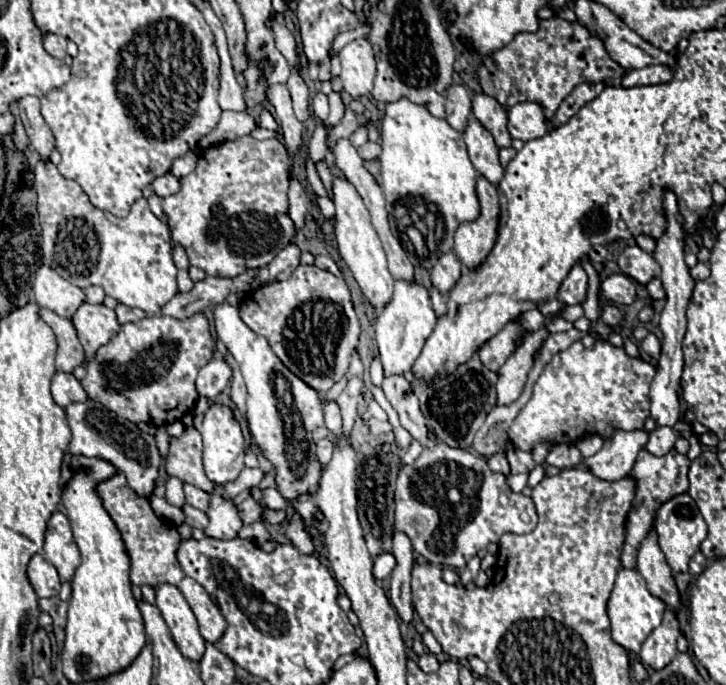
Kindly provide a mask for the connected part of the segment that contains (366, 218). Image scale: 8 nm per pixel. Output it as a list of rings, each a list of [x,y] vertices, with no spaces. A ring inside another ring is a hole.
[[[336,176],[332,180],[332,202],[336,206],[336,242],[338,242],[340,256],[352,270],[356,282],[360,284],[360,290],[370,300],[370,304],[374,308],[382,308],[392,298],[394,278],[388,272],[386,254],[384,254],[384,248],[380,246],[380,238],[370,222],[370,214],[362,202],[360,194],[356,194],[356,188],[344,176]]]

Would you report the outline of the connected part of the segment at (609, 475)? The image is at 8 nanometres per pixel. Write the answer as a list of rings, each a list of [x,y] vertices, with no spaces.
[[[620,432],[614,434],[610,440],[604,440],[604,448],[594,454],[592,458],[586,458],[588,470],[600,478],[600,480],[620,480],[626,474],[630,474],[636,454],[640,448],[644,448],[644,442],[648,440],[646,432]]]

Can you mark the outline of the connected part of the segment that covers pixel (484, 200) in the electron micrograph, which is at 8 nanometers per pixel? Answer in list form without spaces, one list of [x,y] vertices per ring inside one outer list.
[[[484,176],[476,178],[476,194],[480,200],[480,216],[472,222],[462,222],[454,234],[456,256],[468,268],[476,268],[494,246],[498,228],[498,192],[496,186]]]

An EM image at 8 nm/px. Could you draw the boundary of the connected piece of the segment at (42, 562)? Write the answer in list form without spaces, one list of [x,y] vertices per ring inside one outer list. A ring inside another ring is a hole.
[[[36,554],[30,560],[28,578],[30,578],[30,584],[32,584],[32,588],[36,590],[36,594],[40,598],[58,596],[58,592],[60,592],[60,576],[58,576],[54,564],[50,564],[44,556]]]

